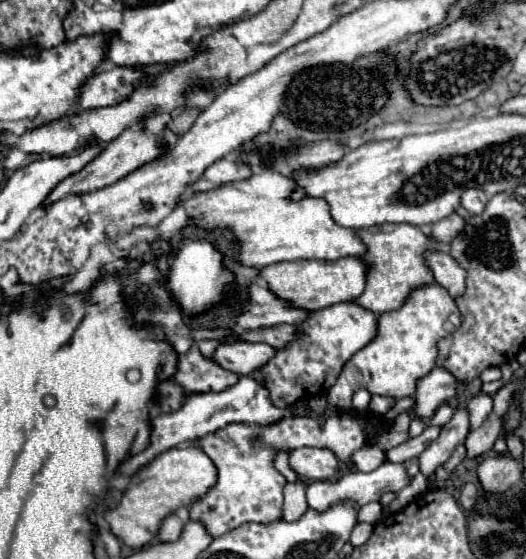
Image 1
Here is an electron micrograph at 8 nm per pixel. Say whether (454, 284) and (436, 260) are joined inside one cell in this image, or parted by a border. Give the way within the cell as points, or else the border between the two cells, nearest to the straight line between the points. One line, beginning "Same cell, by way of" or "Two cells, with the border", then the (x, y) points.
Same cell, by way of (436, 267)

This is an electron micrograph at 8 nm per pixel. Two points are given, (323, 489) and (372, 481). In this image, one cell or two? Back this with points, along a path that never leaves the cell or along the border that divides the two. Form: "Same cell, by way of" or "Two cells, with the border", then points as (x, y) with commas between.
Same cell, by way of (347, 486)

